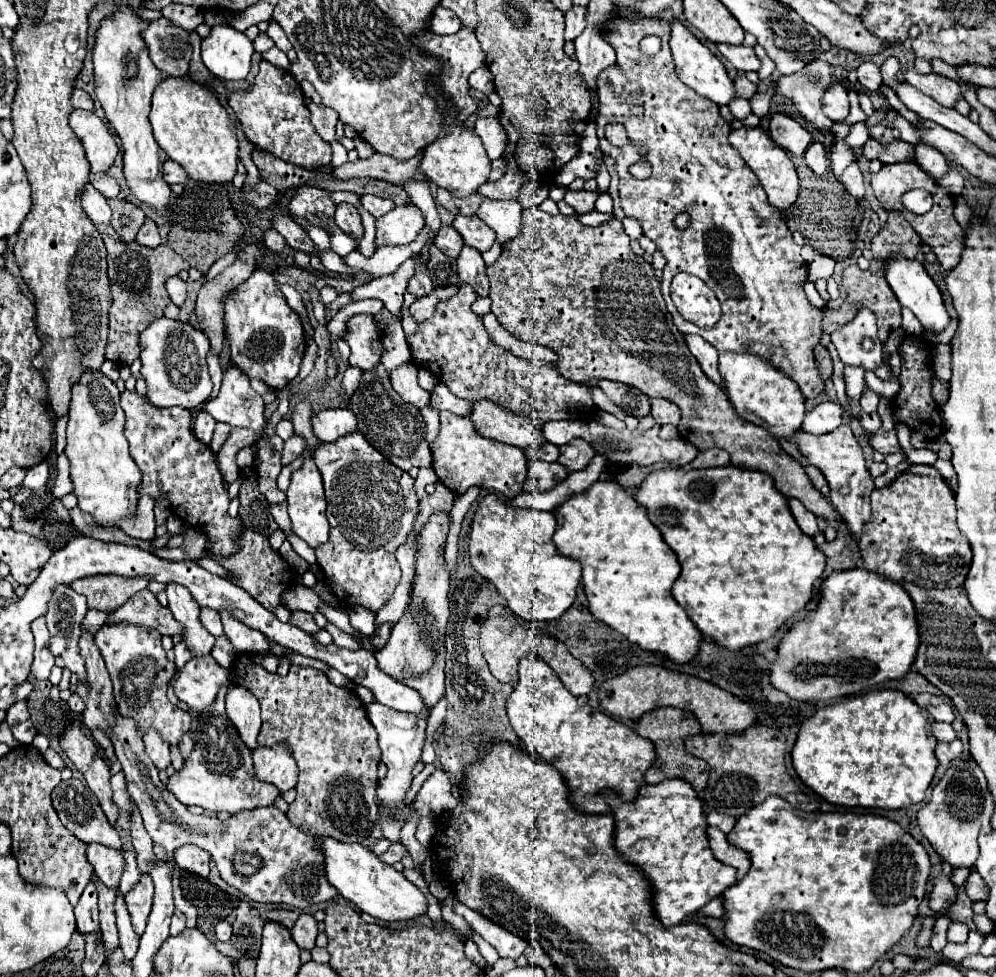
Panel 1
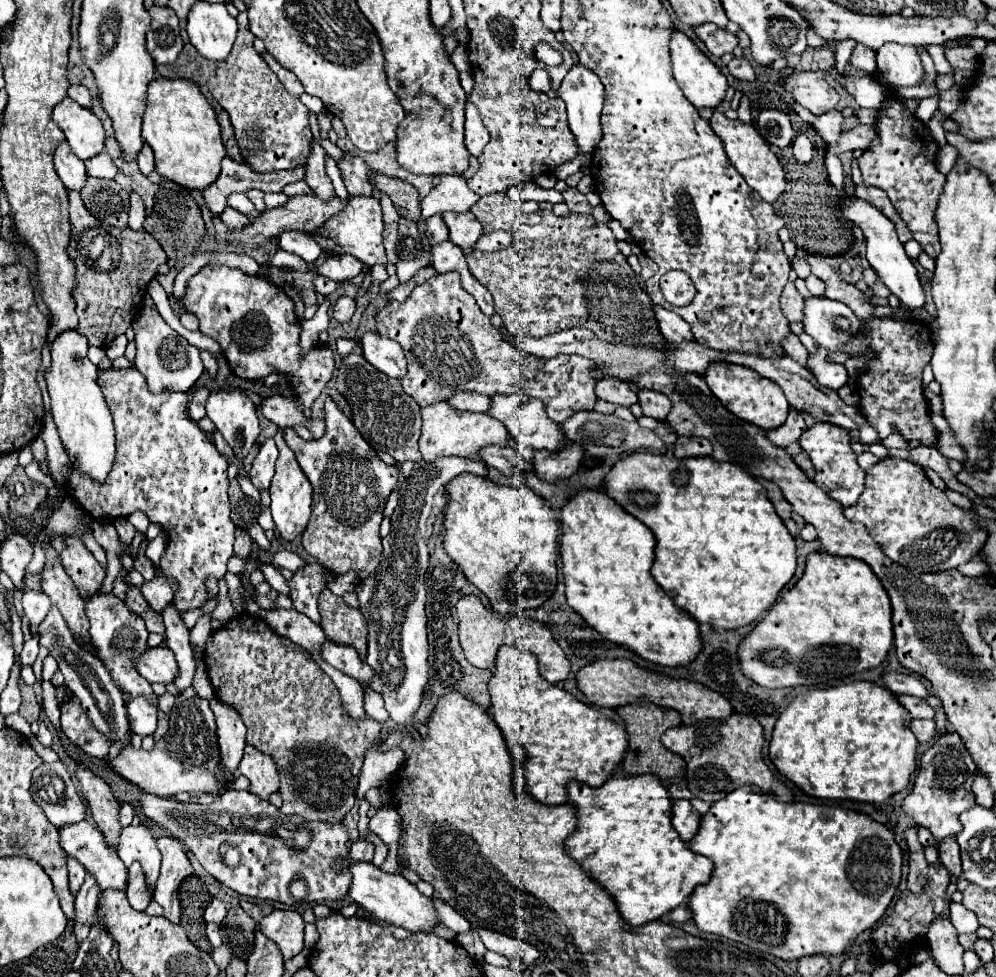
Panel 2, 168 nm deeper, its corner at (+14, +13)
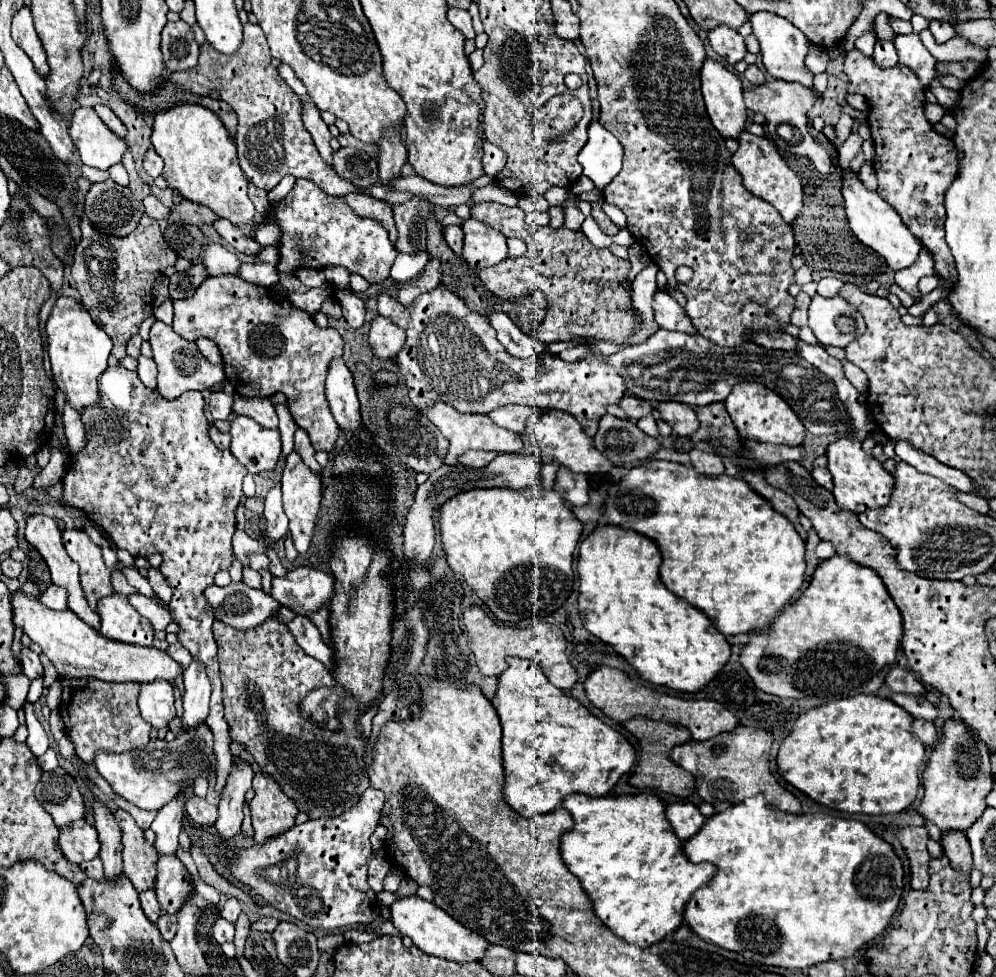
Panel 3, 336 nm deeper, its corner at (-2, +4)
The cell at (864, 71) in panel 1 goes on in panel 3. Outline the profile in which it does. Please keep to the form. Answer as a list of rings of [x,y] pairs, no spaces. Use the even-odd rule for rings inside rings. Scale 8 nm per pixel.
[[[878,41],[872,57],[874,57],[876,65],[882,67],[882,69],[890,69],[890,67],[898,65],[898,55],[896,55],[896,49],[894,49],[892,41]]]

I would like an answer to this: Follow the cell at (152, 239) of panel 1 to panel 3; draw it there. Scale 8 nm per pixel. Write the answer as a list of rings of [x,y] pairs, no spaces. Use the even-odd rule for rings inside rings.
[[[148,195],[148,197],[144,197],[144,209],[146,209],[146,213],[152,217],[152,219],[166,219],[168,217],[168,213],[170,213],[170,209],[168,207],[164,207],[154,195]]]

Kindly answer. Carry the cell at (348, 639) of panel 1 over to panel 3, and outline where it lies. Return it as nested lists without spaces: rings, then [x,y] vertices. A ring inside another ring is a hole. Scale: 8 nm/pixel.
[[[298,567],[284,577],[272,577],[270,595],[294,613],[308,615],[320,609],[334,593],[332,577],[312,567]]]

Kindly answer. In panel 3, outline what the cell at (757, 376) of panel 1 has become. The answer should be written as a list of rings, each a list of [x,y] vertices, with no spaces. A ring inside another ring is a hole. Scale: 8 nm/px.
[[[740,383],[732,389],[724,401],[728,415],[732,417],[742,439],[754,439],[760,443],[780,443],[780,445],[800,445],[806,437],[806,429],[788,407],[788,403],[774,391],[762,387],[760,383]]]

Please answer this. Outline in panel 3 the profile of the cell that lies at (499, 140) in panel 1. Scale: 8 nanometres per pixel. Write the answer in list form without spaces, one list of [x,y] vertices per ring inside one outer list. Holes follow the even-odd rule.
[[[484,141],[484,159],[482,159],[482,165],[484,165],[484,173],[492,179],[496,179],[496,175],[504,169],[506,165],[506,155],[500,147]]]

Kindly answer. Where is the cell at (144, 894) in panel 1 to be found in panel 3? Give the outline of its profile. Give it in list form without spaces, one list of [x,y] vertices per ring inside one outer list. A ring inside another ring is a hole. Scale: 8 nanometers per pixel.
[[[166,855],[158,859],[158,875],[156,875],[156,895],[162,905],[162,915],[176,915],[180,907],[192,895],[194,885],[192,877],[186,871],[184,863],[176,855]]]

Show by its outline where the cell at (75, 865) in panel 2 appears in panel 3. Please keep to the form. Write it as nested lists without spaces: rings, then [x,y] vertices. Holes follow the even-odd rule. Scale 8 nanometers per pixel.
[[[96,857],[94,861],[84,861],[84,863],[80,865],[80,869],[82,869],[88,877],[92,877],[92,879],[100,879],[100,877],[102,877],[102,859]]]

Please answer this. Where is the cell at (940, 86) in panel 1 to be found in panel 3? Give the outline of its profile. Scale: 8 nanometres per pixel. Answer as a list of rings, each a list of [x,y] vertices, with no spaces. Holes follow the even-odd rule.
[[[916,33],[910,35],[896,35],[894,37],[894,45],[898,49],[898,57],[900,63],[904,63],[906,67],[910,67],[918,79],[922,81],[924,87],[928,87],[928,83],[934,79],[934,67],[936,67],[936,59],[930,55],[930,51],[922,45],[920,37]]]

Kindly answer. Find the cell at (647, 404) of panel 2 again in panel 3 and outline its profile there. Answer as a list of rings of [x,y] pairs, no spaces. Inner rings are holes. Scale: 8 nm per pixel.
[[[666,401],[666,403],[658,405],[658,411],[660,411],[660,417],[666,423],[670,423],[670,427],[674,429],[674,435],[690,437],[698,429],[698,425],[700,425],[700,421],[696,419],[694,407],[688,407],[684,403]]]

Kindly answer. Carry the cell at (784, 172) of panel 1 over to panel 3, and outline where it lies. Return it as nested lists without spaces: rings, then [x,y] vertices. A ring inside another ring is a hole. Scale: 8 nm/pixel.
[[[744,131],[744,135],[740,135],[740,139],[738,139],[738,143],[740,143],[740,147],[732,155],[732,165],[742,175],[744,189],[756,197],[768,201],[770,205],[774,205],[778,209],[778,213],[782,215],[784,223],[792,223],[804,205],[804,191],[802,191],[798,175],[788,167],[788,163],[776,151],[774,143],[768,141],[766,137],[756,137],[756,135],[750,135]]]

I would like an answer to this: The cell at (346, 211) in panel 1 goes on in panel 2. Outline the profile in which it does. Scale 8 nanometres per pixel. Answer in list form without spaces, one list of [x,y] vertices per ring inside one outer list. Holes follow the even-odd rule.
[[[312,144],[314,148],[312,148],[312,152],[310,152],[310,156],[308,156],[308,160],[306,160],[306,182],[308,182],[308,186],[314,190],[314,194],[318,196],[318,198],[324,198],[324,200],[330,200],[330,198],[334,198],[336,194],[334,194],[334,186],[332,186],[332,180],[328,178],[328,174],[326,174],[326,168],[324,168],[324,156],[326,156],[326,152],[324,152],[324,148],[320,146],[320,144]]]

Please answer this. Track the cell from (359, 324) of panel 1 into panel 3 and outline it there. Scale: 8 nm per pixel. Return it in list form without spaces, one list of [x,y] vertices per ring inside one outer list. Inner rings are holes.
[[[344,287],[342,291],[336,291],[336,301],[342,305],[342,313],[344,313],[344,319],[348,321],[350,327],[358,329],[362,327],[364,323],[364,301],[350,289],[350,287]]]

